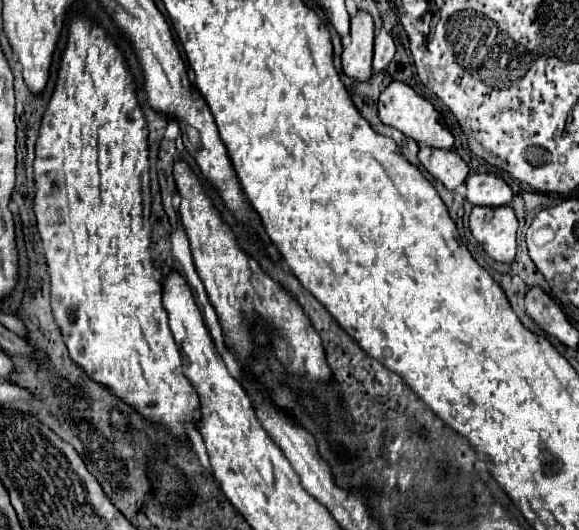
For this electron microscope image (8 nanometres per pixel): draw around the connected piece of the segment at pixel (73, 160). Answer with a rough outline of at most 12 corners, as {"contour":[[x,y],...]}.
{"contour":[[70,23],[34,213],[72,361],[176,437],[146,119]]}

